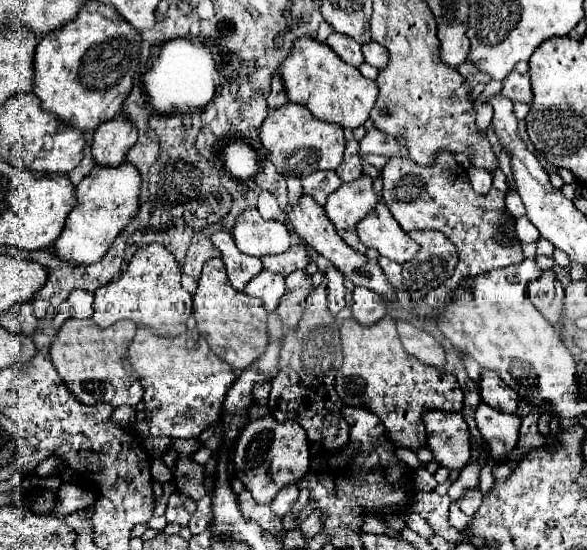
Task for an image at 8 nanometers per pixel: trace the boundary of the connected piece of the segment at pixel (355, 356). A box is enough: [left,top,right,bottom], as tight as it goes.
[335,315,463,449]

